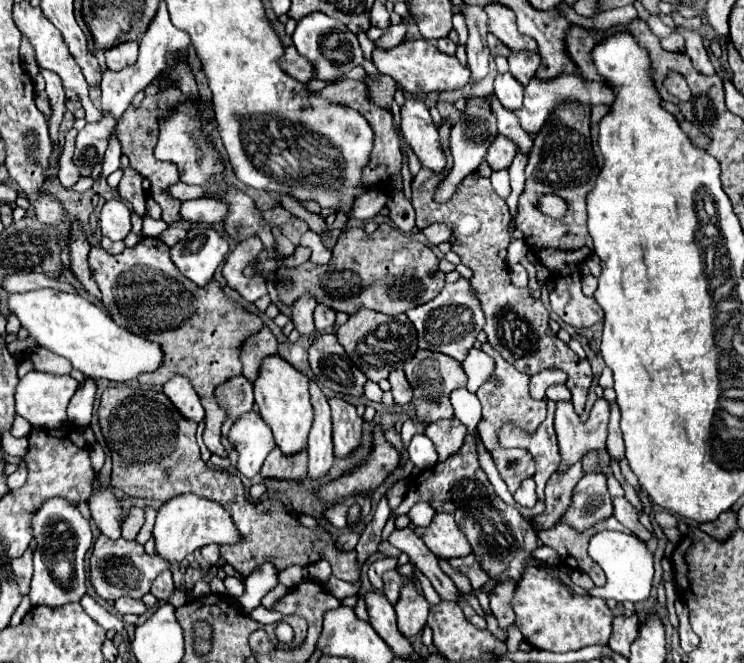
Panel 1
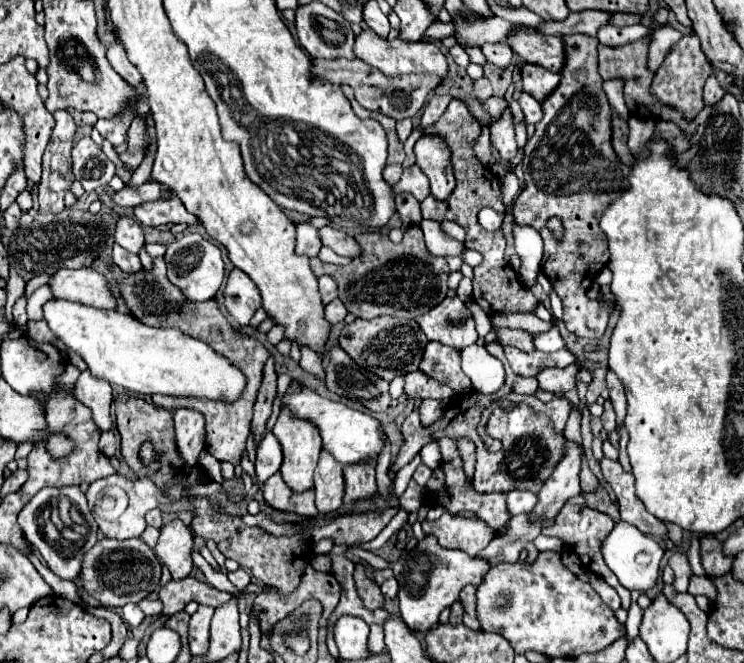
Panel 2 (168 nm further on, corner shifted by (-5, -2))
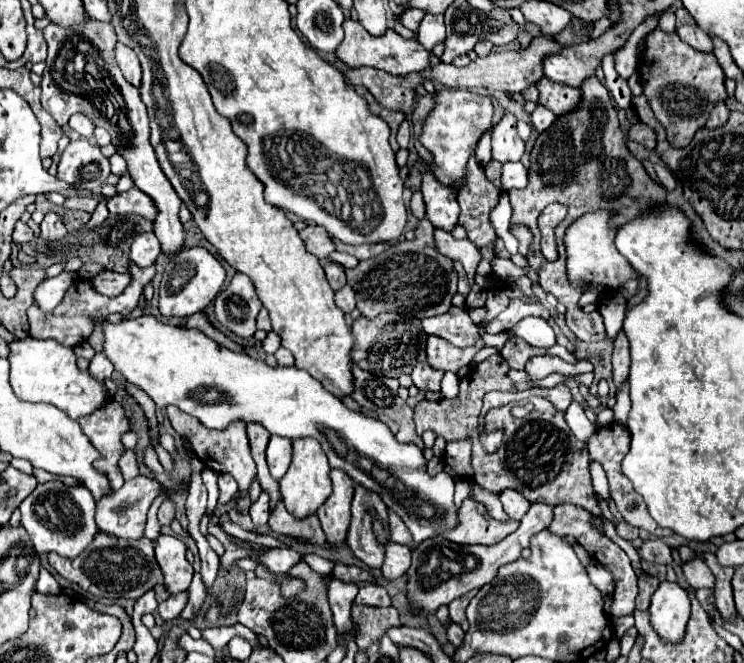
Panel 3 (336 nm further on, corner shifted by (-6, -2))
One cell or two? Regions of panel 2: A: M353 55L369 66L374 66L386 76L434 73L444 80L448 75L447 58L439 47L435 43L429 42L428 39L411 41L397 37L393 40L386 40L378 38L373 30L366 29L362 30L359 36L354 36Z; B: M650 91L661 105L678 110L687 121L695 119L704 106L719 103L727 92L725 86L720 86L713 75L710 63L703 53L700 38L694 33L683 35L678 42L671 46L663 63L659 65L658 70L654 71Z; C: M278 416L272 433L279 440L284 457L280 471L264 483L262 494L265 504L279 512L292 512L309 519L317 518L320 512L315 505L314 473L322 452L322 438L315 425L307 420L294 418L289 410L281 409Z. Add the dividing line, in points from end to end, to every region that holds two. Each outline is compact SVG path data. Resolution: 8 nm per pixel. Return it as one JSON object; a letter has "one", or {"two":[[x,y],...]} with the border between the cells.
{"A":"one","B":{"two":[[712,74],[705,80],[703,85],[703,103],[705,105]]},"C":{"two":[[280,471],[282,480],[294,491],[302,492],[313,489]]}}

